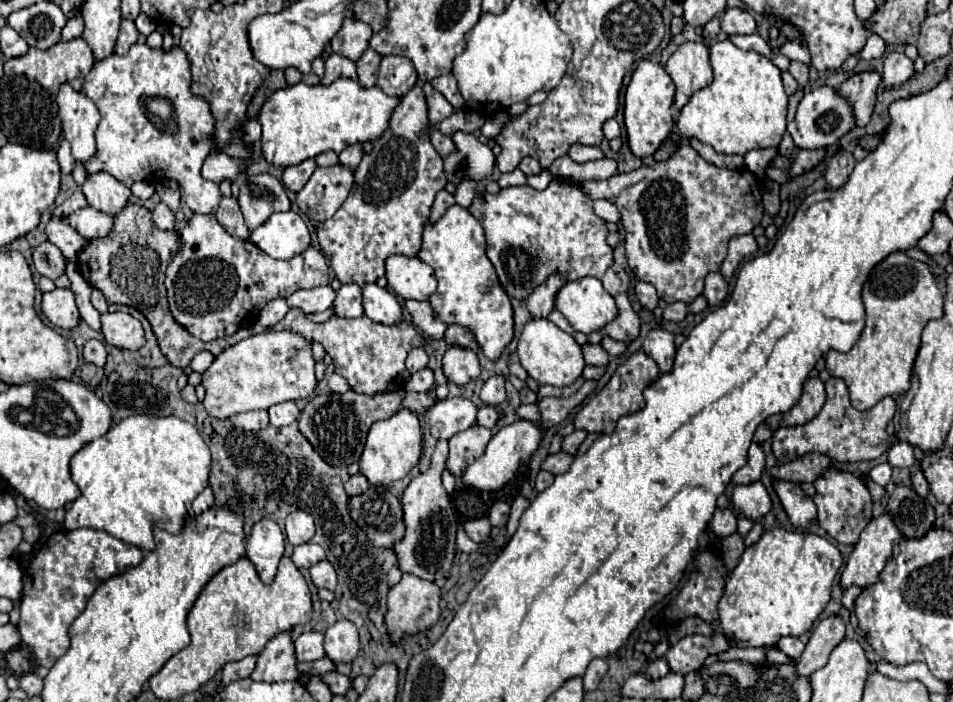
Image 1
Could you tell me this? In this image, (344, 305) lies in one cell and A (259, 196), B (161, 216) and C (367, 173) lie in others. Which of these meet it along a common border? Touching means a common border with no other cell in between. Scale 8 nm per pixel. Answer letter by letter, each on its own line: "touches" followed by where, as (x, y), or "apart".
A: apart
B: apart
C: touches (352, 282)

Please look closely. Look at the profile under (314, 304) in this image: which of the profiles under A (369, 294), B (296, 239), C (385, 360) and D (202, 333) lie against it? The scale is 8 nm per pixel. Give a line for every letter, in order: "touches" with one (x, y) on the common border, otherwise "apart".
A: apart
B: apart
C: touches (299, 308)
D: touches (306, 288)

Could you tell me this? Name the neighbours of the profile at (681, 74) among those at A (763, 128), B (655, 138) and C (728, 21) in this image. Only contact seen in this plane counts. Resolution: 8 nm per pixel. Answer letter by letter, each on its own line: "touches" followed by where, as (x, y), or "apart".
A: touches (704, 86)
B: touches (674, 87)
C: apart

